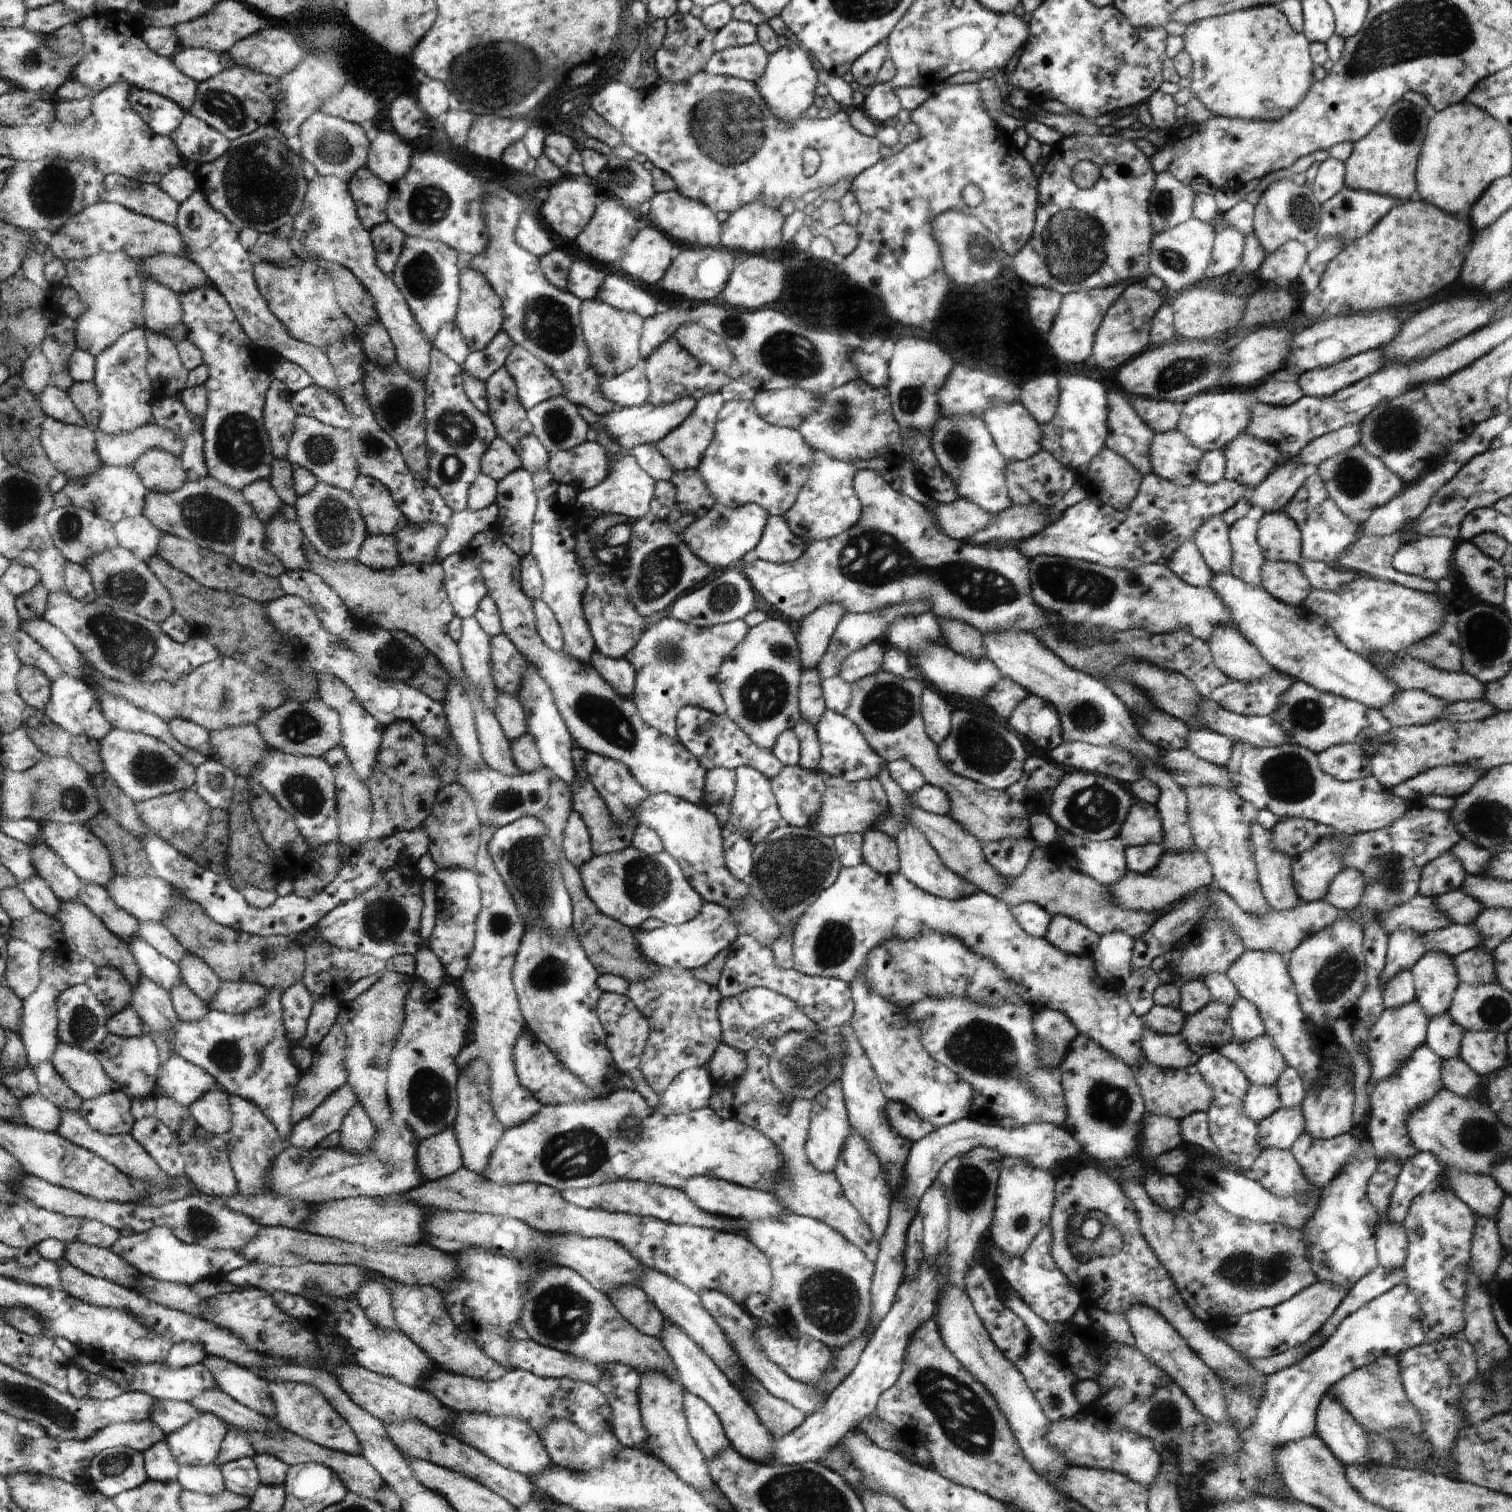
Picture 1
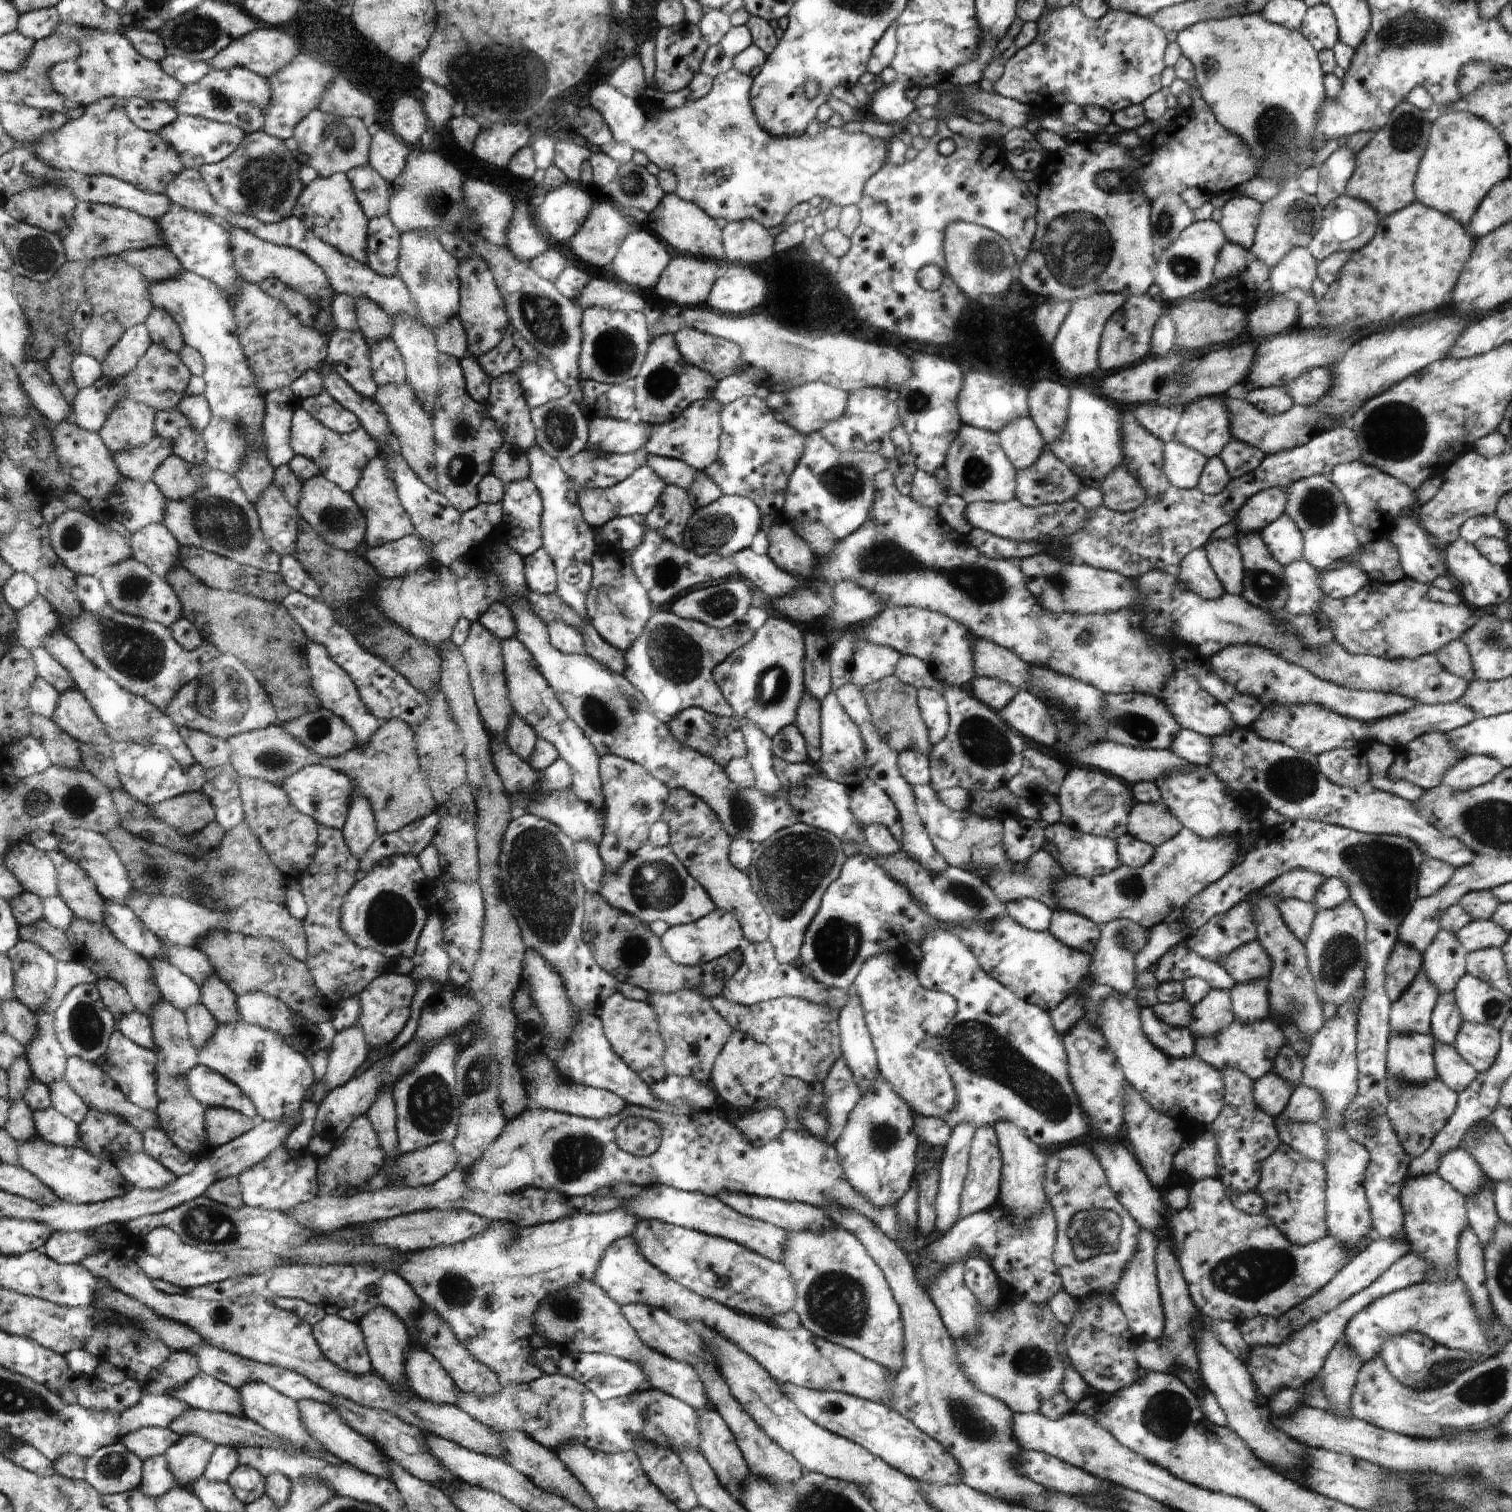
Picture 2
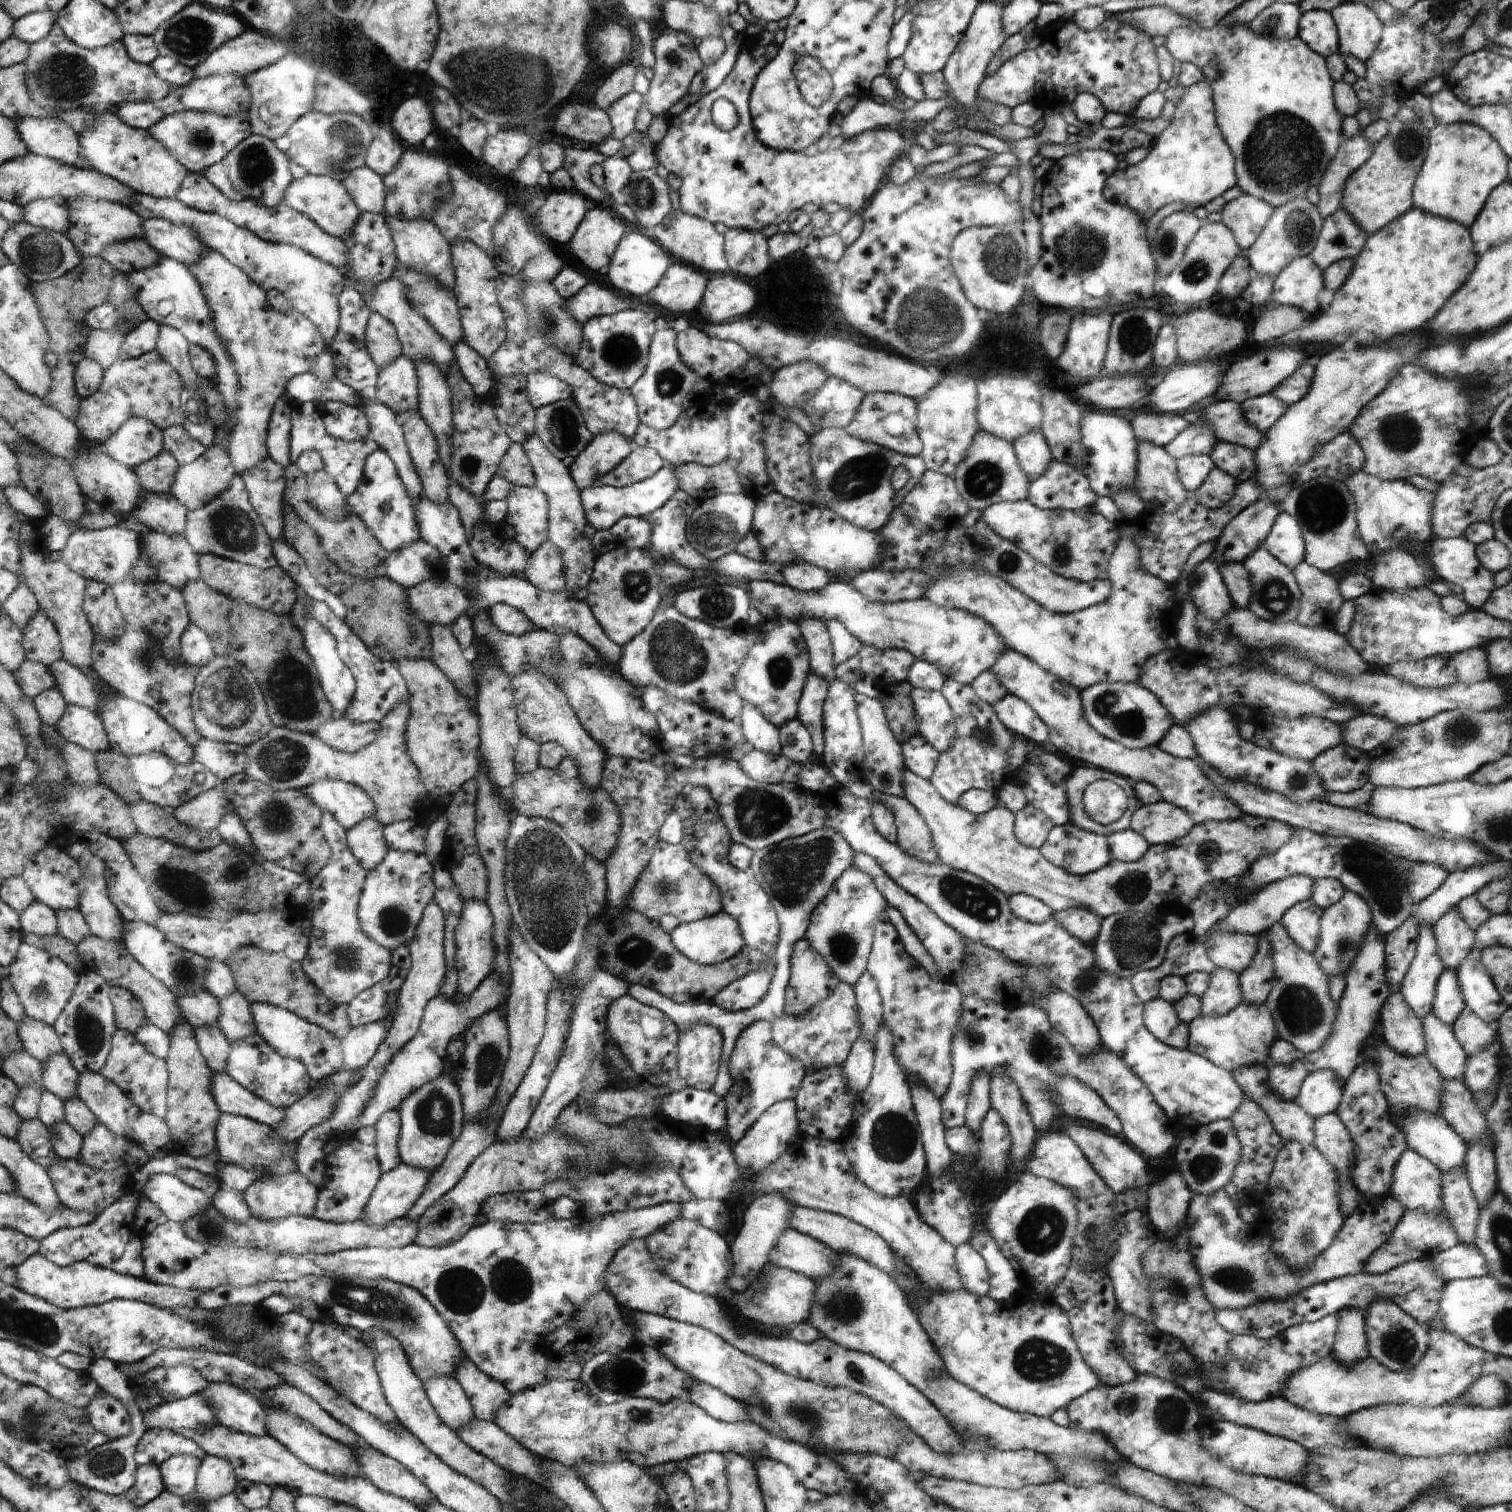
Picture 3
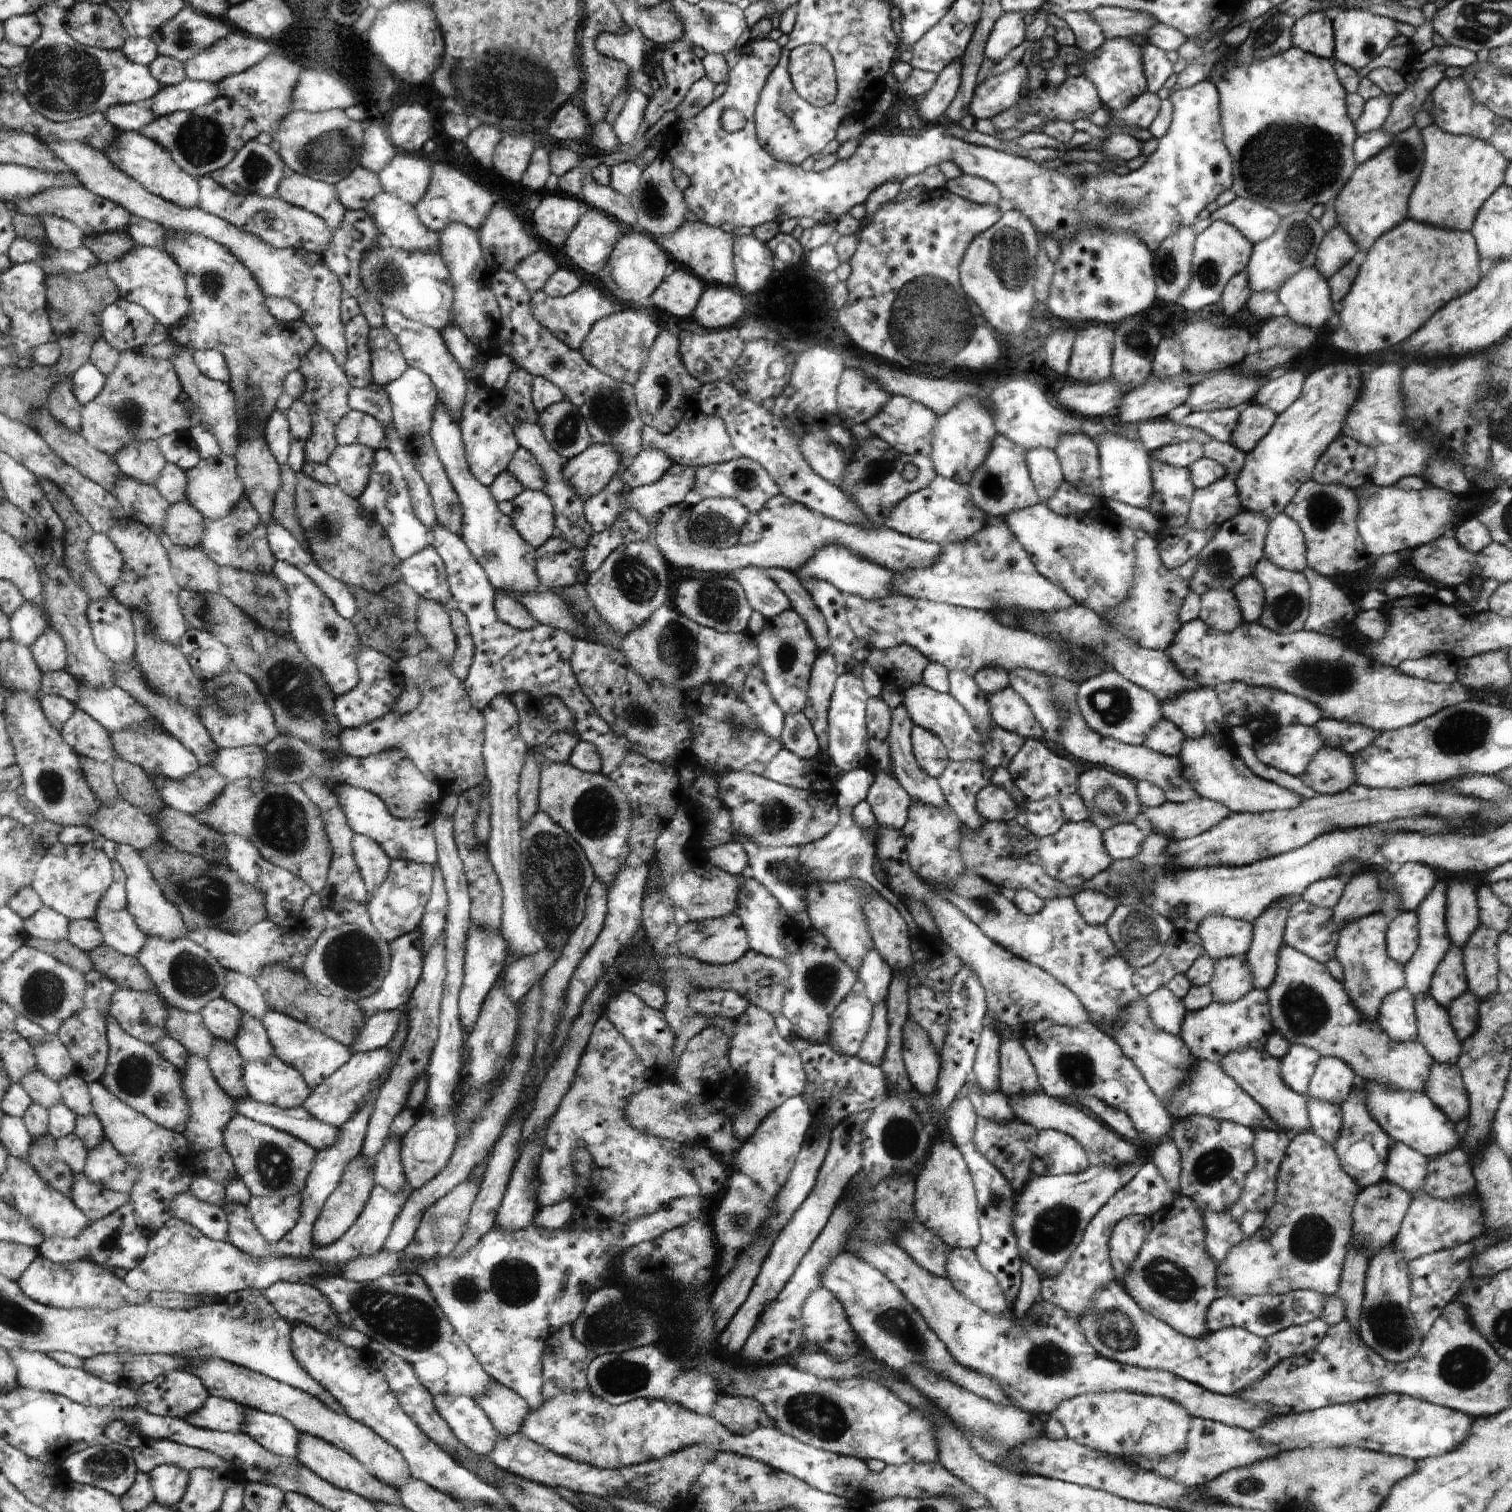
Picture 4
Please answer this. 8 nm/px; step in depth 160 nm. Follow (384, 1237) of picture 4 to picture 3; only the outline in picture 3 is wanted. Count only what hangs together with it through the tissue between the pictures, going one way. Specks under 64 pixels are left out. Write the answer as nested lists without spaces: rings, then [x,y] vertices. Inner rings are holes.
[[[404,1163],[388,1171],[377,1182],[361,1219],[377,1227],[404,1218],[426,1190],[431,1174]]]

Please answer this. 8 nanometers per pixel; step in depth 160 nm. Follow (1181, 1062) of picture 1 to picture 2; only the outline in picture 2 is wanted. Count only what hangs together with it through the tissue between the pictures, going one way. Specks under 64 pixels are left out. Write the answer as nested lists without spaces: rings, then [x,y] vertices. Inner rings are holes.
[[[1150,1007],[1142,1008],[1141,1022],[1142,1030],[1150,1042],[1170,1058],[1190,1058],[1196,1052],[1195,1040],[1186,1027],[1174,1028],[1166,1025],[1166,1022],[1154,1016]]]

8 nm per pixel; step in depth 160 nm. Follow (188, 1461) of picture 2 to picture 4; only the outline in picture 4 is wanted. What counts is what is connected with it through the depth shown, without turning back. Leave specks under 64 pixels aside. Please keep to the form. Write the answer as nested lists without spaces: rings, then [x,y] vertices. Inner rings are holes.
[[[162,1465],[151,1477],[156,1489],[157,1501],[169,1507],[177,1507],[185,1500],[191,1483],[191,1472],[178,1465]]]

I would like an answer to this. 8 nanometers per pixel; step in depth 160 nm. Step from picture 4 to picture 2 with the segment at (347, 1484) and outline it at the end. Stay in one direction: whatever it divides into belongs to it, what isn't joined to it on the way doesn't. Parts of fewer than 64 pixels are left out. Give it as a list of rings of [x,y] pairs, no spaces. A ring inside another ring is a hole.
[[[246,1382],[245,1386],[238,1388],[238,1394],[241,1395],[244,1416],[249,1420],[260,1424],[266,1430],[273,1431],[274,1434],[278,1434],[280,1438],[284,1438],[290,1444],[298,1444],[300,1448],[306,1448],[306,1450],[324,1452],[324,1446],[306,1430],[306,1424],[304,1424],[304,1418],[298,1410],[298,1404],[292,1398],[279,1394],[264,1382]]]

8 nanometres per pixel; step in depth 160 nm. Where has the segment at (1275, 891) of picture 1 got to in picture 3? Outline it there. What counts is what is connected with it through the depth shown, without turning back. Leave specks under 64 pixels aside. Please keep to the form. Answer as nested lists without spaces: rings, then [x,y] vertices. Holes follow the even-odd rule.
[[[1310,898],[1291,906],[1280,921],[1298,947],[1314,954],[1319,943],[1319,922],[1323,912]]]

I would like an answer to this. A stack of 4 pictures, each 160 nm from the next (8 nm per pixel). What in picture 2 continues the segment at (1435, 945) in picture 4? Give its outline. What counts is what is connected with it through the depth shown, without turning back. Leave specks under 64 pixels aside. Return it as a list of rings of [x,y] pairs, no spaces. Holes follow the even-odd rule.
[[[1421,968],[1402,996],[1391,1003],[1389,1027],[1392,1032],[1430,1035],[1431,1014],[1439,993]]]

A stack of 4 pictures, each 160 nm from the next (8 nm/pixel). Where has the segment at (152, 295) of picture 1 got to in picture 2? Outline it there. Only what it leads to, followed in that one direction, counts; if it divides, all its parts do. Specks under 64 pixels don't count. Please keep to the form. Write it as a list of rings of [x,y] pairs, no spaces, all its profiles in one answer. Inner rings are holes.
[[[154,309],[154,314],[150,316],[148,322],[153,334],[153,342],[160,346],[169,348],[174,352],[181,353],[187,342],[184,338],[180,323],[176,317],[166,309]]]

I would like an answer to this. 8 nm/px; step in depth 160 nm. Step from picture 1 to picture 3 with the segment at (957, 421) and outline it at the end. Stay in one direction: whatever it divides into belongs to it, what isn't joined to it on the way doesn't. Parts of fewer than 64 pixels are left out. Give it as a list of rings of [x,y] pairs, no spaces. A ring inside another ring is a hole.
[[[984,430],[974,437],[972,449],[969,450],[965,460],[957,466],[956,474],[952,477],[956,480],[957,489],[970,510],[979,511],[980,514],[990,505],[1000,501],[1027,499],[1029,486],[1032,484],[1017,458],[1013,443]]]

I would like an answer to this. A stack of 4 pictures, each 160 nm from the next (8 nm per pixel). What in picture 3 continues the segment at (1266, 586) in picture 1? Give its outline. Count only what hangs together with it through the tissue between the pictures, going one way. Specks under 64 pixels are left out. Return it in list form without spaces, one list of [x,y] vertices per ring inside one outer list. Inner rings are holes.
[[[1304,561],[1296,566],[1293,573],[1303,594],[1295,622],[1313,629],[1320,628],[1328,619],[1333,620],[1345,602],[1334,577]]]

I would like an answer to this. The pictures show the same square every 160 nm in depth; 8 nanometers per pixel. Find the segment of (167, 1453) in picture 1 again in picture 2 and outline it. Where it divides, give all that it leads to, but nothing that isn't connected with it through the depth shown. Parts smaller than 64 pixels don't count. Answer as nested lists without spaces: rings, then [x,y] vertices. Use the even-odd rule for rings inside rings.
[[[167,1454],[145,1460],[145,1481],[141,1488],[144,1488],[146,1494],[161,1498],[176,1487],[178,1487],[178,1482],[172,1472]]]

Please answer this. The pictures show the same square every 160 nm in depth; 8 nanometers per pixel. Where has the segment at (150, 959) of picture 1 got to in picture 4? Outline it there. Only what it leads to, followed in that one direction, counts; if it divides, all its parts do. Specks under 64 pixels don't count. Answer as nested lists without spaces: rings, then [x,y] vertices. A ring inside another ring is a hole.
[[[224,998],[214,999],[203,1011],[206,1026],[220,1041],[233,1044],[241,1029],[242,1011]]]

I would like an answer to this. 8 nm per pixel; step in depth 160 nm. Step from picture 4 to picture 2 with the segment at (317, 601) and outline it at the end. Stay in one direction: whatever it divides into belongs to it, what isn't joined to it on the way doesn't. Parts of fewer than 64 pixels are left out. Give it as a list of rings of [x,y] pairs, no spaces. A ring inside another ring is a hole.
[[[309,641],[308,642],[308,663],[309,674],[314,674],[314,690],[318,690],[318,698],[322,698],[322,703],[328,710],[334,710],[333,713],[349,724],[350,730],[357,735],[357,747],[362,746],[364,742],[368,744],[368,740],[374,736],[374,732],[380,728],[383,723],[375,716],[372,716],[364,706],[356,686],[352,684],[352,680],[348,678],[345,670],[342,670],[338,663],[330,658],[323,644]]]

